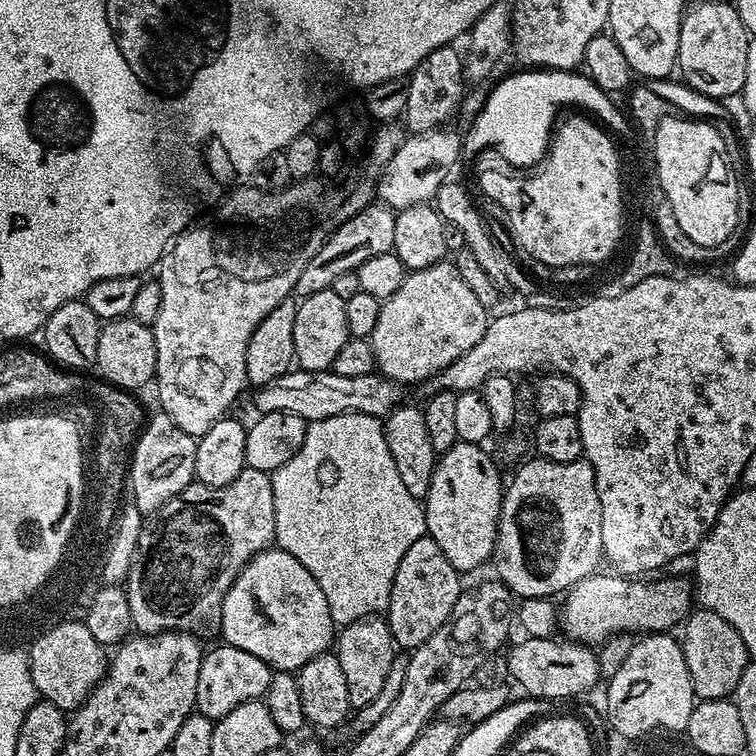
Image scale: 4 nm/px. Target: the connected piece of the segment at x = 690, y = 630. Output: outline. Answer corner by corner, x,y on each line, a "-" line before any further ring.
700,606
689,611
683,621
683,628
682,647
686,658
686,670
690,670
690,682
696,692
697,701
723,700
731,697
750,661
750,650
744,644
744,640
738,638
736,625
714,614
712,608

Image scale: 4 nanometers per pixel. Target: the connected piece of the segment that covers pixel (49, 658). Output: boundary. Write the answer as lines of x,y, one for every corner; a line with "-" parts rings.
67,619
41,632
31,641
28,669
34,678
37,693
71,714
95,690
106,671
106,652
79,619

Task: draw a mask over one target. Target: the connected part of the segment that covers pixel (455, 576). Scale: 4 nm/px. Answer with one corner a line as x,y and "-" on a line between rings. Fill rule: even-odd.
431,535
418,538
418,542
414,542
410,550
406,550
406,554
402,554
402,562
398,562
386,609
388,628
396,641
397,649
411,650
422,646
448,622
462,595
460,580
461,573
450,566
446,554
442,554
438,542
434,542

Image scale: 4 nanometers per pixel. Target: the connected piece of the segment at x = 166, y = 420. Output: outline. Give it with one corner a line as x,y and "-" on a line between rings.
157,414
145,423
140,437
136,439
136,446
132,449
132,463
130,465
130,492
131,503
138,506
138,510
145,514
157,512
166,502
170,502
186,486
196,480
194,470
194,454
196,453
197,437
186,434
169,416

